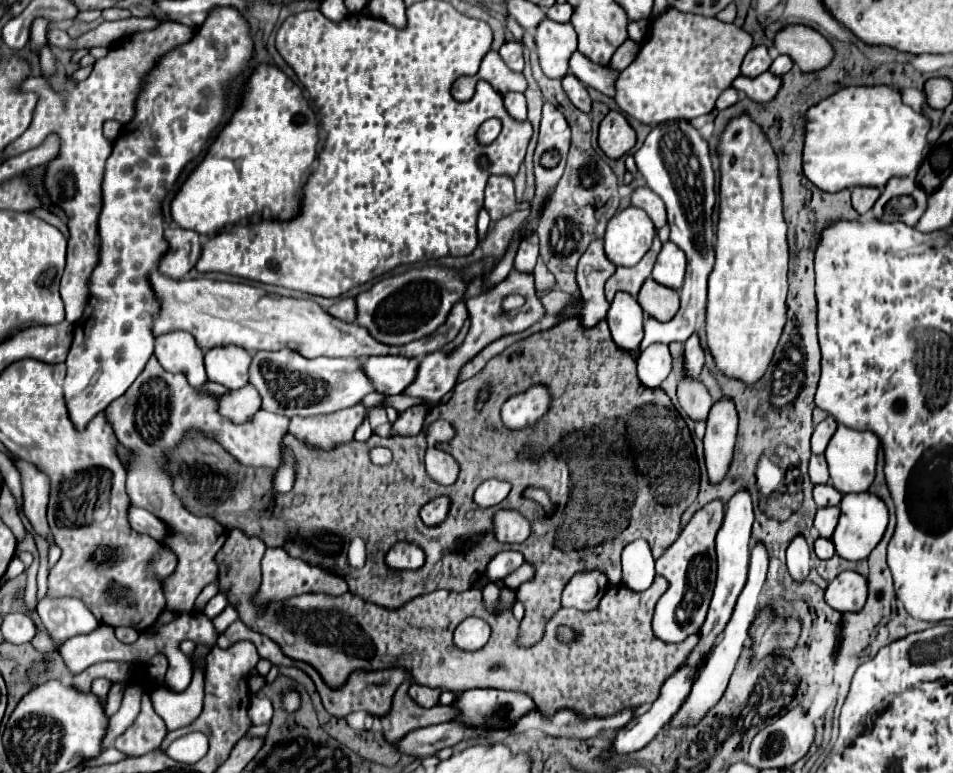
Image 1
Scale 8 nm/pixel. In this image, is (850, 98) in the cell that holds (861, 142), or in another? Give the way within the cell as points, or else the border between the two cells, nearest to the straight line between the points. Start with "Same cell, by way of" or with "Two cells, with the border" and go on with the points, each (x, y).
Same cell, by way of (853, 120)

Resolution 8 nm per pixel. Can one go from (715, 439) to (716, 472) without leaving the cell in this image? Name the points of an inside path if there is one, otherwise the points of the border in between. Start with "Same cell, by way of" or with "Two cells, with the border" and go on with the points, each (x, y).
Same cell, by way of (715, 456)

